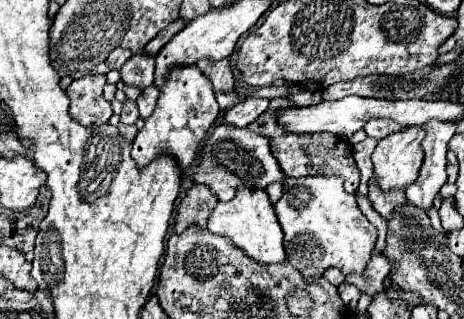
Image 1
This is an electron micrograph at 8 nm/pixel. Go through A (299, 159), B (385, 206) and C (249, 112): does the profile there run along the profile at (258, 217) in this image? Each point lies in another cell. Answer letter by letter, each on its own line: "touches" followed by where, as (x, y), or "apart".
A: apart
B: apart
C: apart

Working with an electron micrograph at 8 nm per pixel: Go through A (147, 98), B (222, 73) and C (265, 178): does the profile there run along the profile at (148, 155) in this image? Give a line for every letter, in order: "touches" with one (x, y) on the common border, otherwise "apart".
A: touches (156, 105)
B: touches (207, 77)
C: touches (203, 140)

